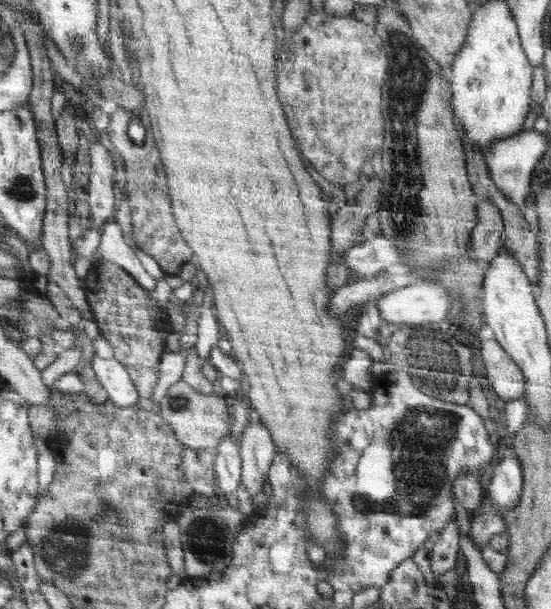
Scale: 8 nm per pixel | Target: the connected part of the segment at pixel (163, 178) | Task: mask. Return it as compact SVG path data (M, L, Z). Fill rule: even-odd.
M118 107L110 115L111 122L105 129L115 146L117 152L123 158L127 189L129 196L130 213L132 216L132 236L139 248L149 254L159 264L166 275L177 275L180 268L194 261L195 253L181 236L179 225L172 213L171 192L168 188L167 174L164 164L160 159L160 152L152 133L152 124L146 108L139 108L137 112L131 112L123 107ZM133 118L139 118L146 128L145 142L142 145L133 144L127 134L127 127Z

